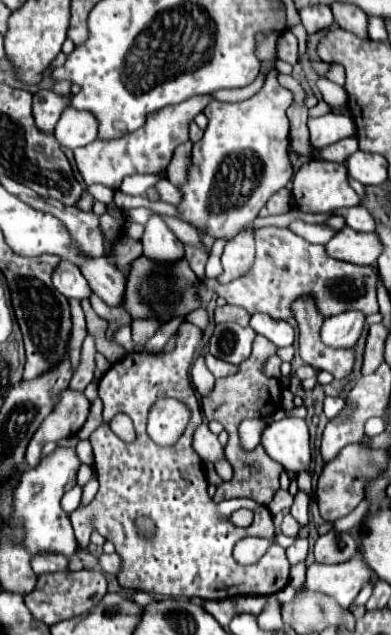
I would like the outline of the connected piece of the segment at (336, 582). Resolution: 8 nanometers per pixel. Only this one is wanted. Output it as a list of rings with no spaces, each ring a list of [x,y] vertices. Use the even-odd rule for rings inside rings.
[[[352,557],[348,563],[338,565],[312,563],[308,567],[306,587],[334,597],[342,607],[350,607],[370,577],[372,571],[360,557]]]

